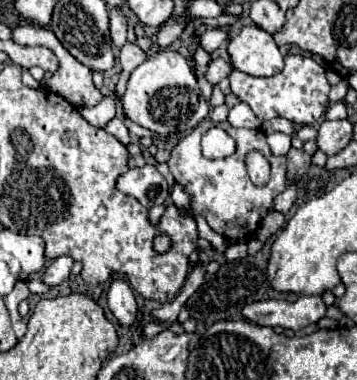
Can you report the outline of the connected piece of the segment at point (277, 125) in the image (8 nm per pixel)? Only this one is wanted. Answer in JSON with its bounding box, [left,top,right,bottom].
[261,118,295,136]

